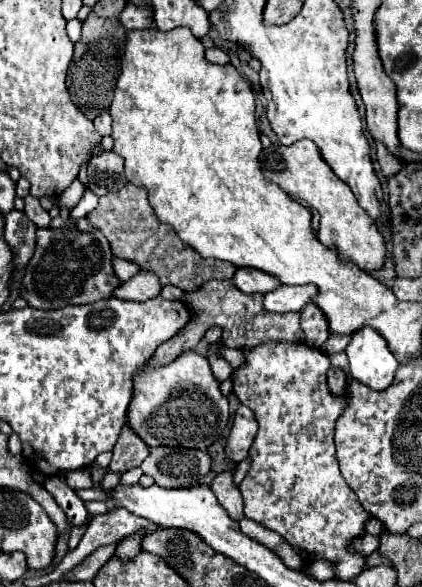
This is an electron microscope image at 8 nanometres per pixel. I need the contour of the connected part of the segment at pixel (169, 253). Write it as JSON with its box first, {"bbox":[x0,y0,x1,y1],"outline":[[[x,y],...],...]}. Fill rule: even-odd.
{"bbox":[87,184,235,292],"outline":[[[125,184],[119,192],[101,196],[97,208],[89,212],[87,218],[95,228],[99,228],[107,236],[115,258],[133,260],[141,266],[141,270],[155,272],[163,286],[173,284],[185,292],[193,292],[207,280],[213,280],[213,278],[227,280],[227,278],[233,278],[235,274],[233,264],[211,260],[211,258],[205,260],[191,246],[183,244],[177,232],[155,216],[151,204],[147,202],[145,188],[139,188],[135,184]]]}

